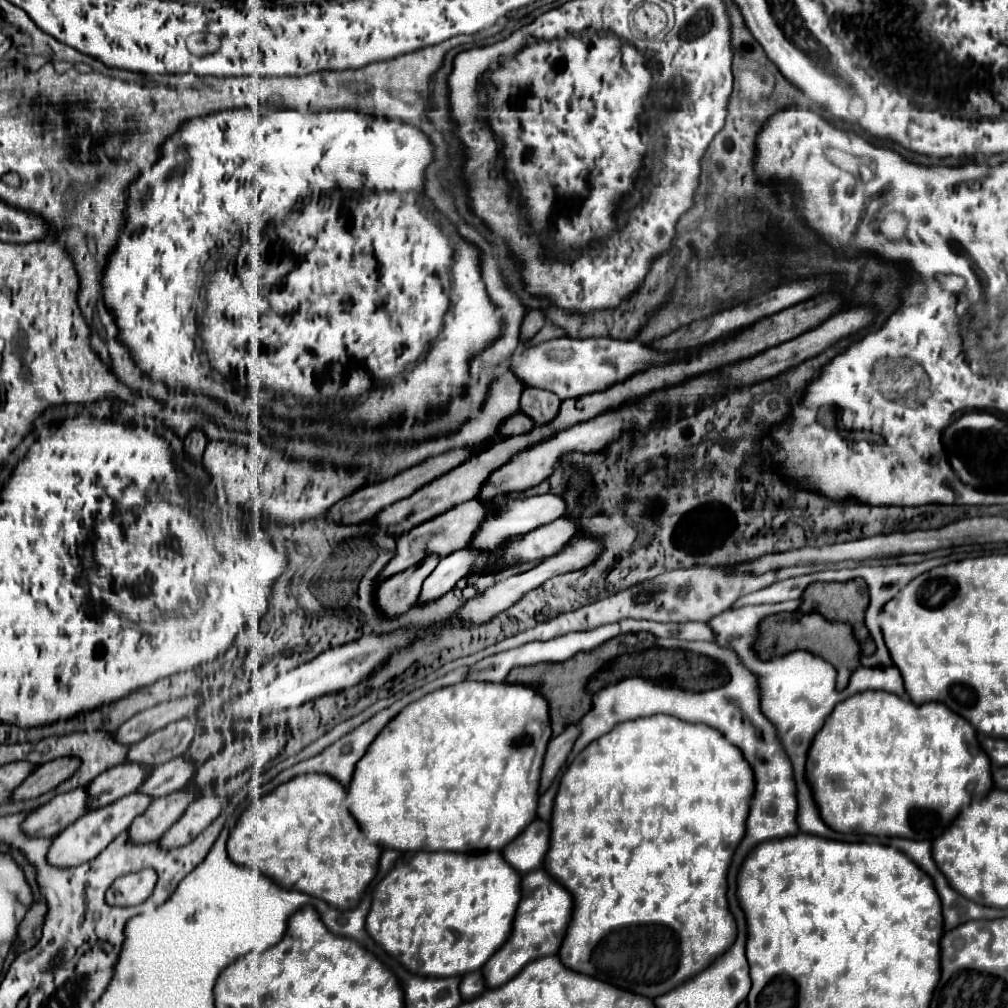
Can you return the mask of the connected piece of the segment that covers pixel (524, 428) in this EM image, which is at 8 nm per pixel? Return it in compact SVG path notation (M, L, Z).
M519 413L519 415L515 415L515 417L511 417L509 421L503 423L501 433L511 437L511 435L517 435L517 433L529 433L531 429L533 429L533 421L527 415Z

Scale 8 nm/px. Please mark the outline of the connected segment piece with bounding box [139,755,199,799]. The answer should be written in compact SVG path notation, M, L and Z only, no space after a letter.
M183 757L171 759L169 763L163 763L161 767L153 767L151 775L145 779L145 783L139 787L139 791L151 795L151 797L163 797L169 795L181 787L185 787L193 775L197 773L199 763Z

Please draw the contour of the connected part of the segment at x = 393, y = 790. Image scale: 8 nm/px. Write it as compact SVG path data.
M465 681L451 687L437 689L419 701L407 705L397 717L393 717L387 727L377 735L371 747L355 767L353 781L347 791L347 809L359 823L359 827L381 847L397 849L397 851L463 851L463 853L479 853L479 851L495 851L505 847L505 843L513 841L535 817L539 807L537 795L537 775L541 775L541 755L545 755L545 747L551 739L551 715L547 699L531 689L529 685L517 683L477 683Z

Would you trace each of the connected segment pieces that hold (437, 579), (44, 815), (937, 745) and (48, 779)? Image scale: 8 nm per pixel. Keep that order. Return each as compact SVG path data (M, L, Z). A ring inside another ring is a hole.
M469 547L441 559L437 569L425 579L419 601L427 603L439 599L447 591L451 591L459 579L465 579L469 571L473 571L473 563L485 563L485 559L489 559L489 555L473 555Z
M77 787L67 793L59 793L49 803L37 807L23 823L23 831L35 837L53 837L75 823L81 815L89 813L87 787Z
M885 691L857 693L833 709L809 749L807 781L823 821L831 829L925 841L937 839L971 801L983 799L993 787L989 755L975 739L967 719L943 703L915 705ZM835 777L839 779L837 787L833 785Z
M57 757L49 763L43 763L37 767L11 795L11 799L33 799L41 793L47 793L55 789L59 783L75 775L75 771L81 767L79 757Z

